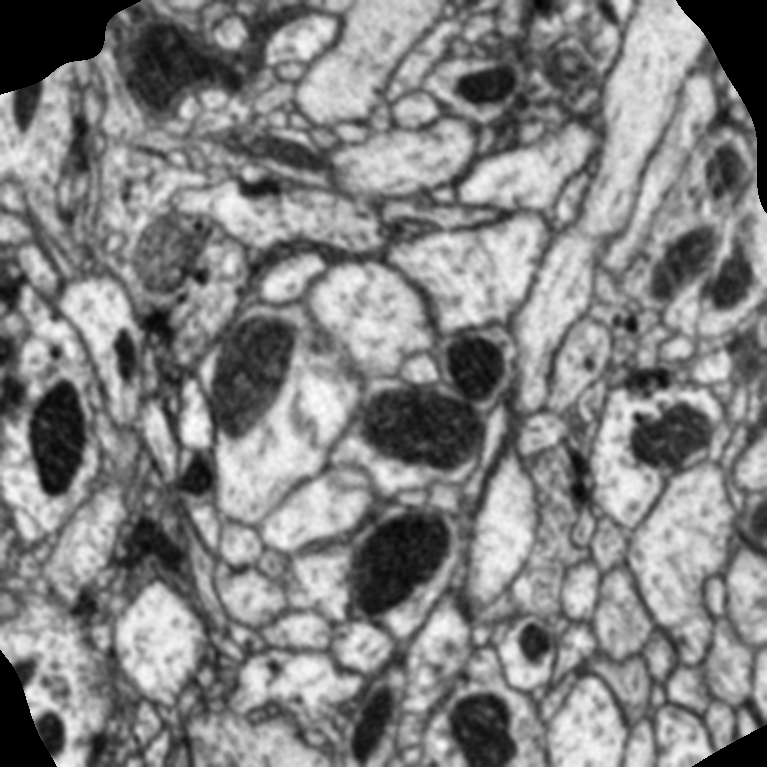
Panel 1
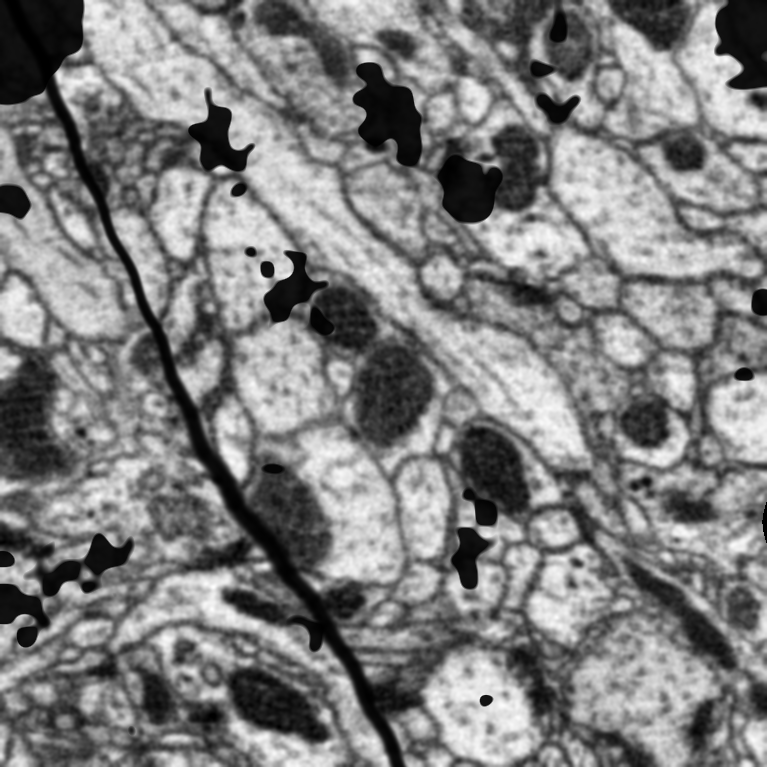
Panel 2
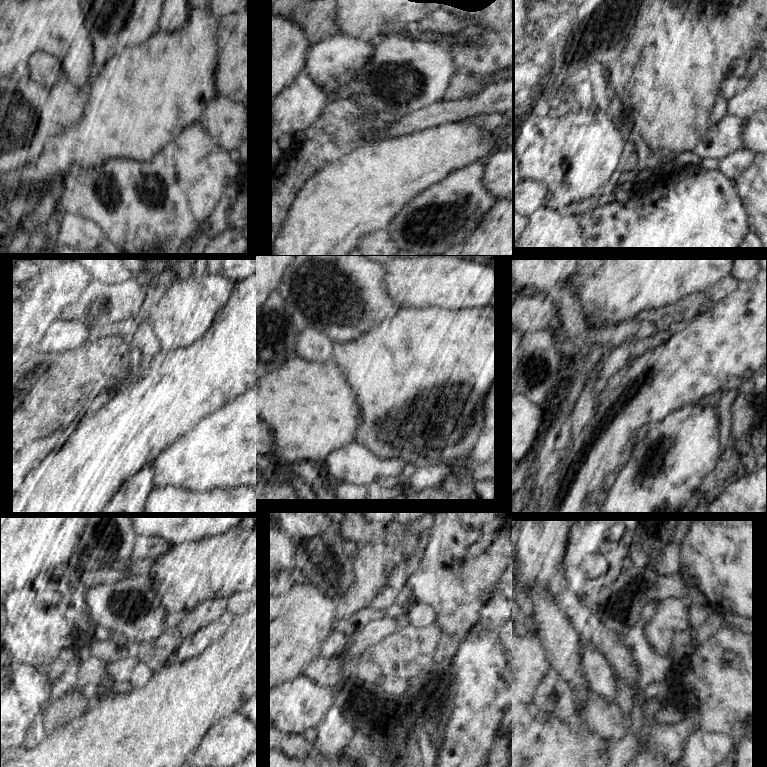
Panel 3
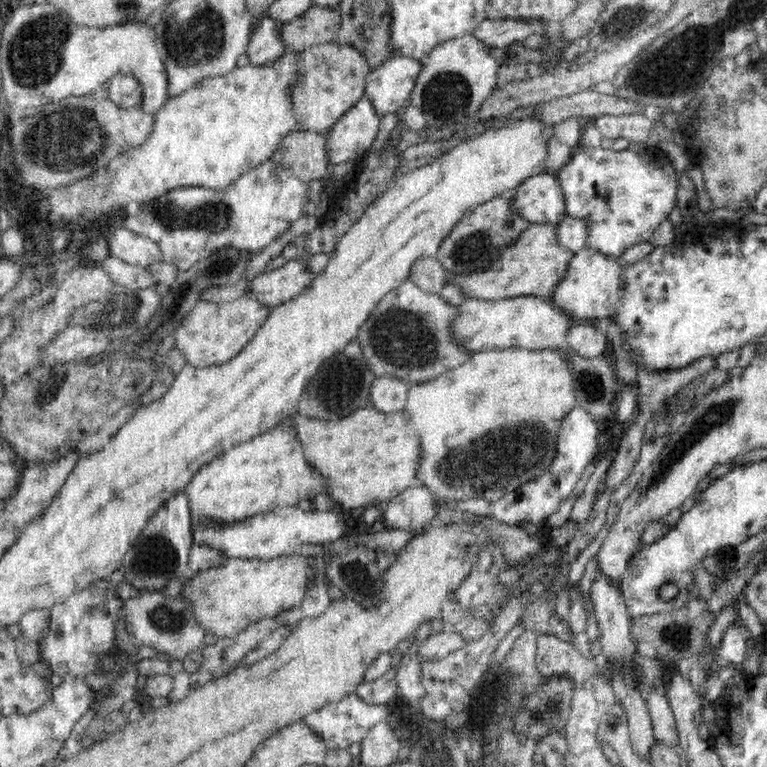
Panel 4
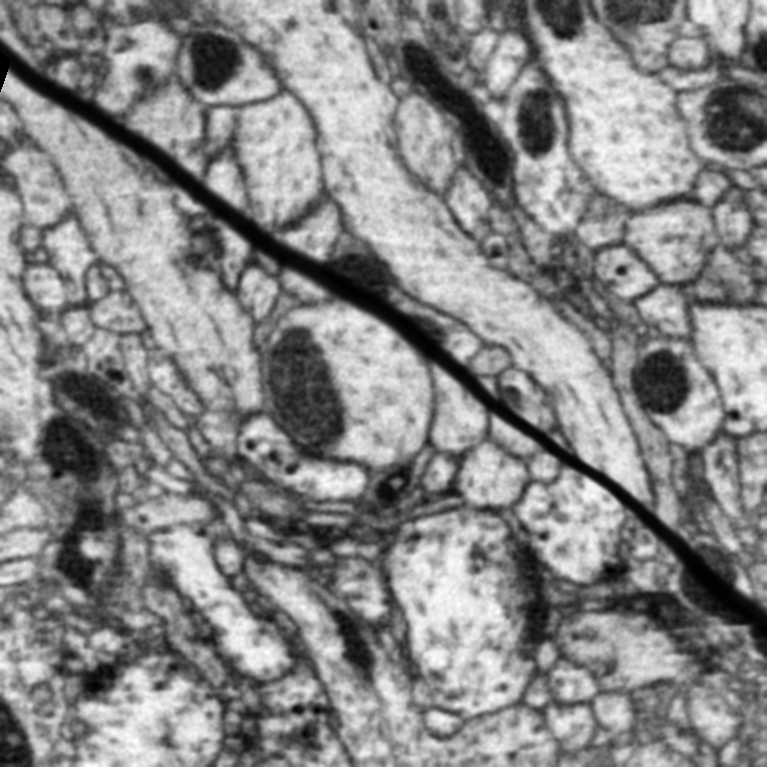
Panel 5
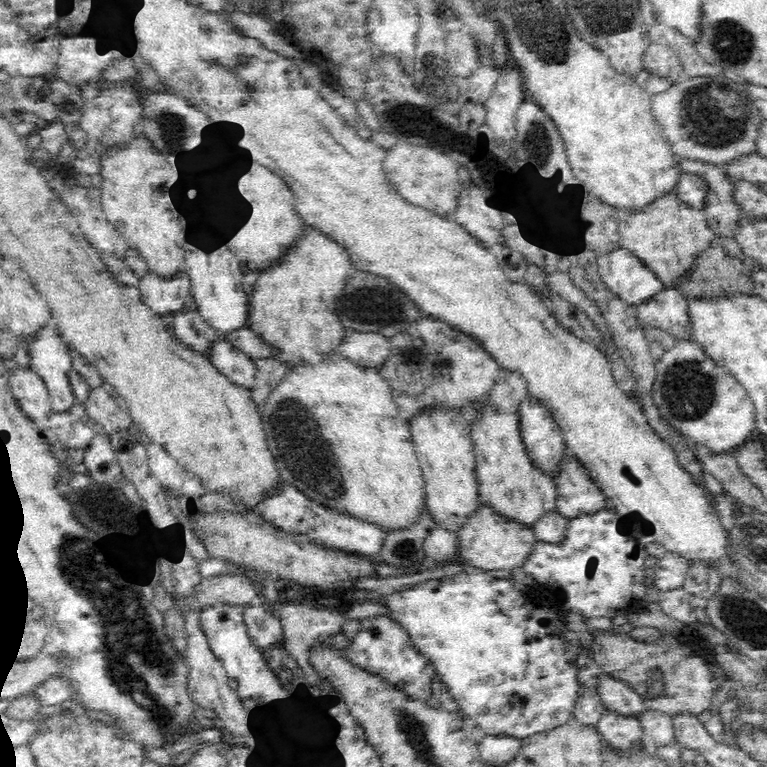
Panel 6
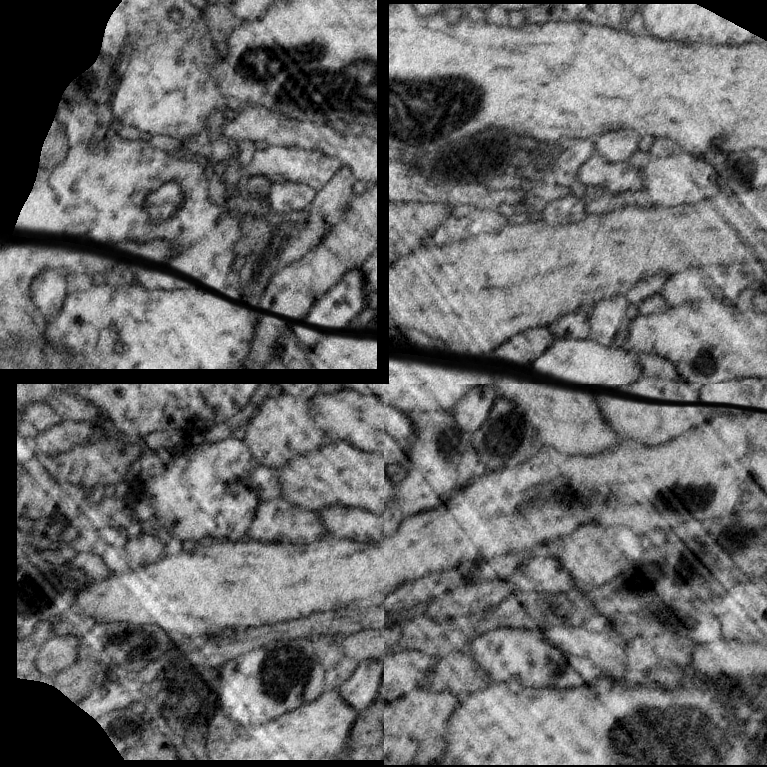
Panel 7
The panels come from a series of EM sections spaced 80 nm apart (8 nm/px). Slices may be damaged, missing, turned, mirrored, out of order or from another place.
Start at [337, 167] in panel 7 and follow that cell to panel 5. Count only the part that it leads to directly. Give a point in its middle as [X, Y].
[250, 645]

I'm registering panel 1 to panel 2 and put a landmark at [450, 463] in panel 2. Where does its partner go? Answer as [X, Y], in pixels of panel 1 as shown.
[388, 510]

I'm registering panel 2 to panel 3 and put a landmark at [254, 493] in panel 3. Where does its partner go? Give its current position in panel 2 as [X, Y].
[198, 268]

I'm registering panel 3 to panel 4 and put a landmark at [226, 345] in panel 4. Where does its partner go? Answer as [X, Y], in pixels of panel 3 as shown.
[190, 327]

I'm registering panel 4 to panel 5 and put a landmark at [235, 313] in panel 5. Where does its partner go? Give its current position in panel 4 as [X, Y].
[415, 535]

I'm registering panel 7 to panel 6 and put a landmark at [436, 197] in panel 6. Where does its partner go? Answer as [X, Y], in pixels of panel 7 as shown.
[569, 548]

